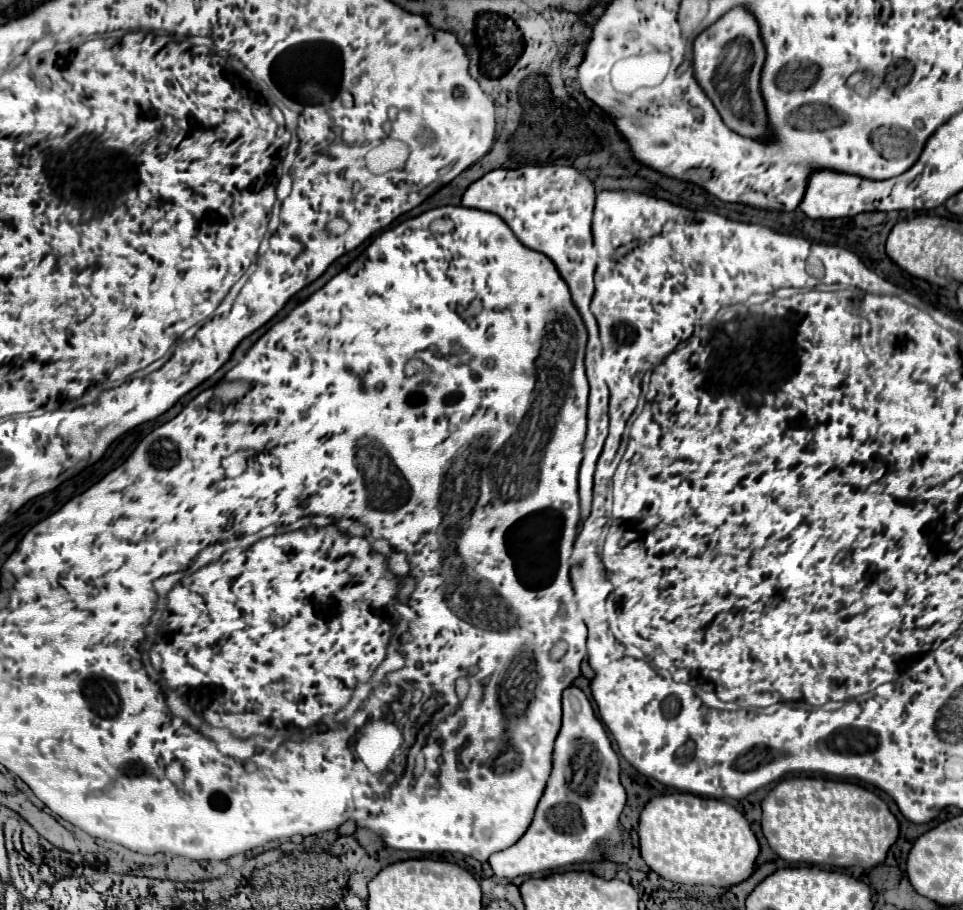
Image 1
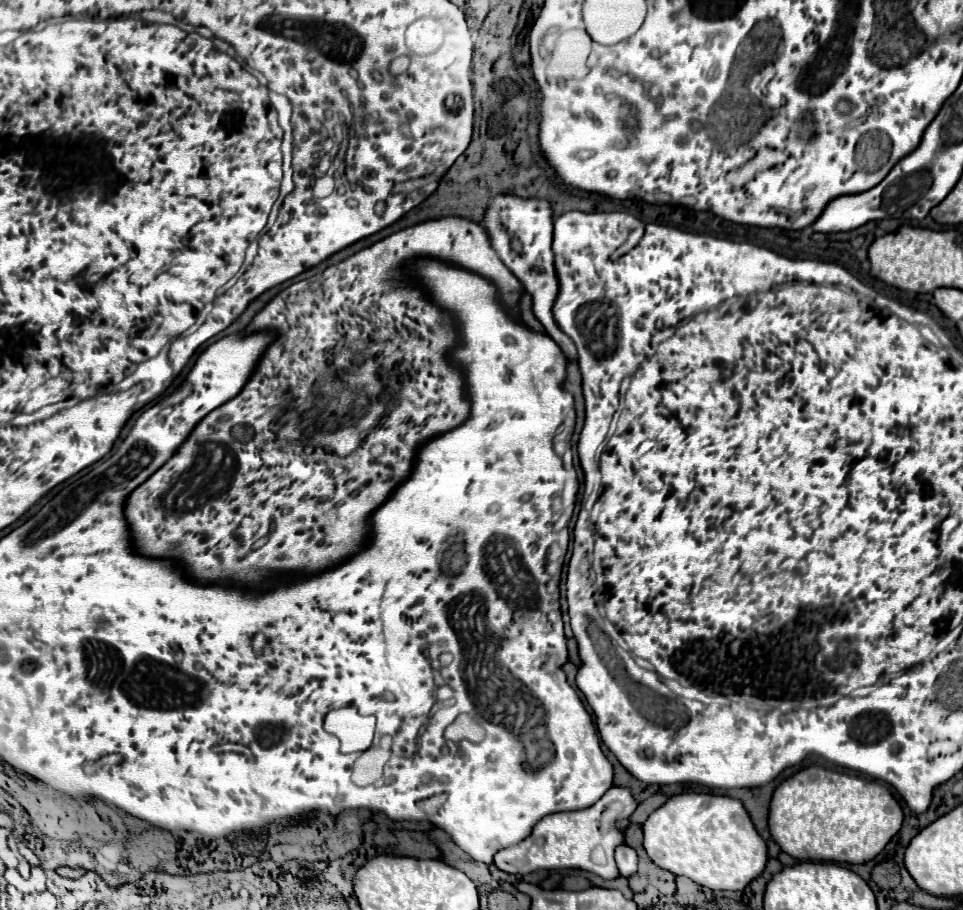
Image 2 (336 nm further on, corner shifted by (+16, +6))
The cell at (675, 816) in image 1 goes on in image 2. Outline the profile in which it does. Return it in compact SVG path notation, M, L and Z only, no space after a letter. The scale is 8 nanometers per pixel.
M694 792L676 794L648 816L648 820L642 824L642 830L644 830L644 842L642 842L644 850L648 852L654 864L658 864L664 870L670 870L672 874L686 876L710 890L744 890L766 868L768 860L766 842L756 832L742 802L728 796L694 794Z

